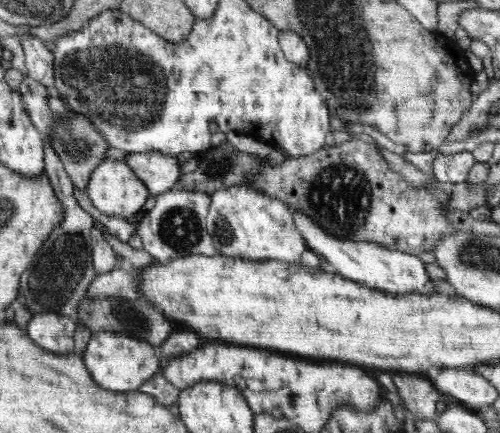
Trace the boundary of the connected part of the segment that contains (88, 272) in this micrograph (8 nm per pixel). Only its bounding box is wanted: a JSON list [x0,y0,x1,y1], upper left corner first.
[20,143,96,316]

